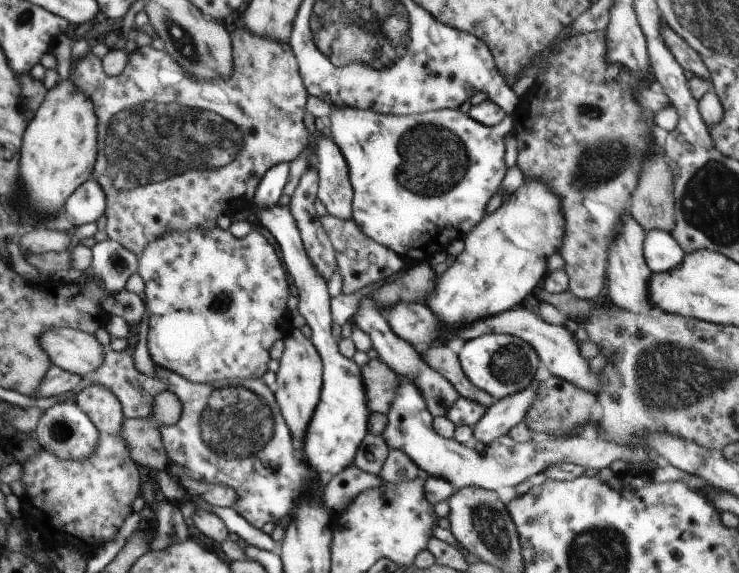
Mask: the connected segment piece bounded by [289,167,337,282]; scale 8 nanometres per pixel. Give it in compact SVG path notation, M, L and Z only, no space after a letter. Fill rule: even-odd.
M309 167L308 172L300 178L289 206L300 230L310 262L320 272L320 276L328 282L337 270L337 260L331 240L314 208L318 187L318 169Z

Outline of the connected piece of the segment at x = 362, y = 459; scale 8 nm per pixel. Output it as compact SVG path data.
M368 433L362 439L362 444L359 444L354 464L368 474L378 475L388 458L389 450L384 436Z

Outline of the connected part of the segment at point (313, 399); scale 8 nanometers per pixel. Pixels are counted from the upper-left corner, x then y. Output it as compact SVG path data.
M293 328L292 332L283 337L284 351L280 360L277 376L278 390L274 393L282 416L294 438L300 440L299 450L304 454L304 439L308 424L314 416L323 387L323 362L319 352L308 340L301 329Z

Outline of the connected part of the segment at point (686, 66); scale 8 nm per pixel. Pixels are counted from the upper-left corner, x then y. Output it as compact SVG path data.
M662 24L662 28L660 28L660 34L662 34L664 44L670 48L670 52L672 52L678 64L680 64L684 70L690 70L690 72L692 72L695 76L698 76L698 78L703 78L710 82L710 72L708 72L706 64L704 64L704 61L696 50L694 50L670 27L666 28L664 24Z

